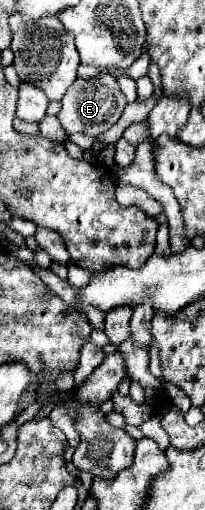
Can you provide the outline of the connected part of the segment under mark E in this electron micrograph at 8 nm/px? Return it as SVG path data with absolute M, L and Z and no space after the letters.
M98 73L96 77L76 77L76 81L70 85L70 89L66 91L60 103L62 103L62 109L58 113L58 119L64 125L66 133L86 133L96 137L98 133L104 133L118 121L118 117L124 111L126 97L122 95L112 75Z

